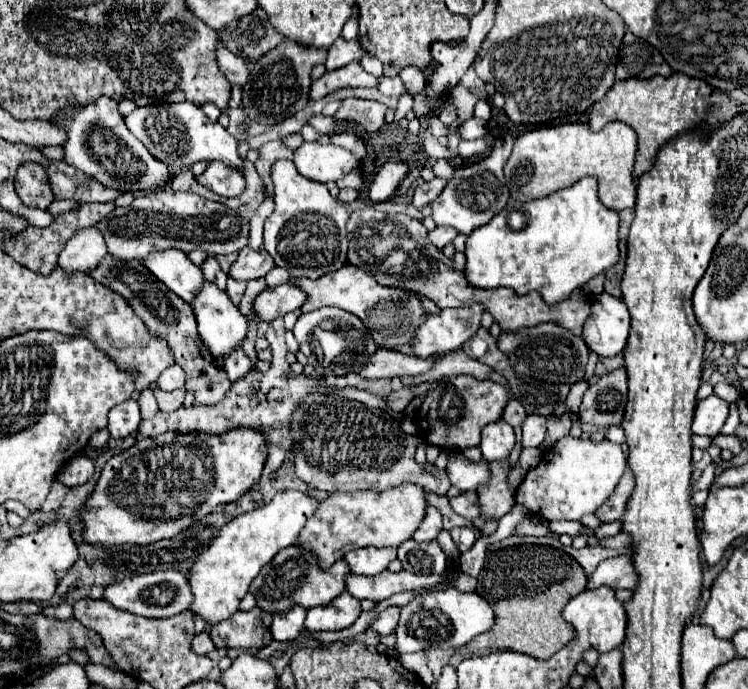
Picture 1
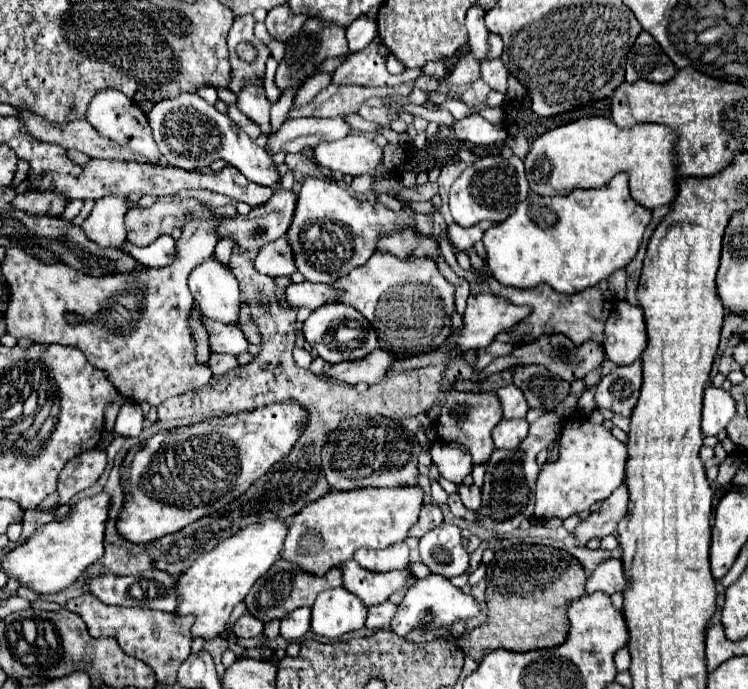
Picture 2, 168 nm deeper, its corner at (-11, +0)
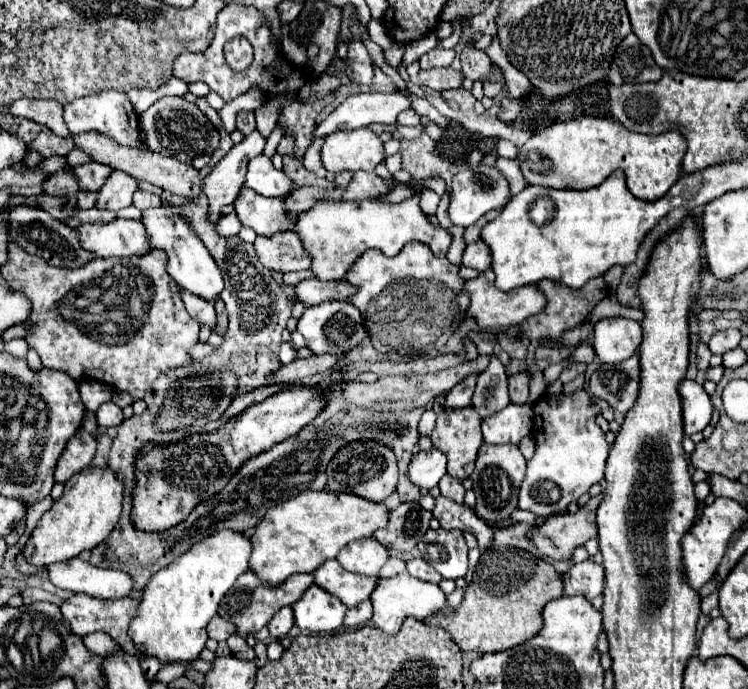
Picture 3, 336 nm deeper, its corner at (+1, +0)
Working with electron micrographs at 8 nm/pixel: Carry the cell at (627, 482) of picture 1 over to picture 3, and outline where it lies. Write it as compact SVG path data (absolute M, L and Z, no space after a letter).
M602 494L592 496L574 514L554 514L532 530L532 542L540 554L552 560L570 560L578 546L584 546L598 534L596 508Z

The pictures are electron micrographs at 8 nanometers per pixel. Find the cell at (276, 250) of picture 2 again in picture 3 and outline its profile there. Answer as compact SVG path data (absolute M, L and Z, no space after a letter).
M280 232L270 238L258 236L254 242L258 260L278 272L292 272L292 270L306 270L312 262L308 258L308 250L300 242L296 232Z

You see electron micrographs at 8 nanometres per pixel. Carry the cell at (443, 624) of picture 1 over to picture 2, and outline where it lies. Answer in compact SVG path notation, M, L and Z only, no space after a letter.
M430 574L430 576L422 578L422 580L416 580L416 584L406 590L406 596L404 596L402 604L398 606L396 618L392 620L392 630L398 636L408 636L410 632L424 630L428 626L448 628L456 620L468 620L472 616L478 616L480 612L482 612L480 602L474 596L464 594L460 588L452 586L452 582L448 578Z

